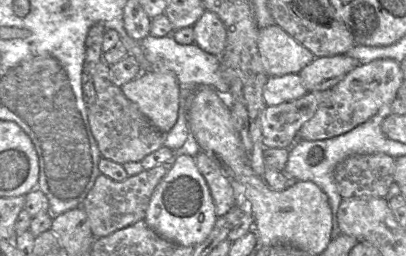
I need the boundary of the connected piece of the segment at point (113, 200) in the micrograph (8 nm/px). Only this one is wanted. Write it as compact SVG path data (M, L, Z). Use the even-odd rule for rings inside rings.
M174 152L173 157L169 160L150 170L144 170L135 176L129 176L124 181L114 181L100 174L81 204L81 208L87 214L94 238L98 239L108 236L117 230L144 220L155 188L170 171L175 159L176 153Z

